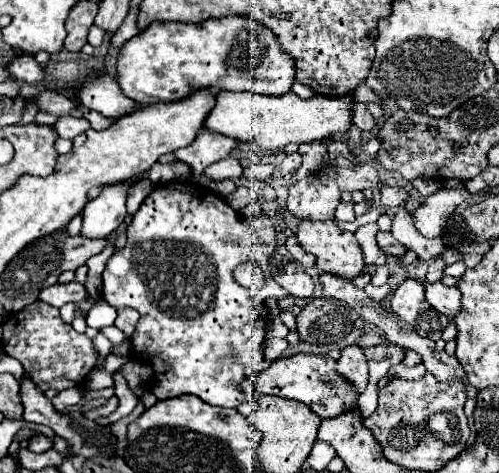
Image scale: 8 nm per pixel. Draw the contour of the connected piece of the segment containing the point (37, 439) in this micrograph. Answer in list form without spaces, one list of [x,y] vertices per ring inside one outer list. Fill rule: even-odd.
[[[33,434],[29,438],[29,450],[31,452],[47,452],[53,448],[53,440],[42,434]]]

